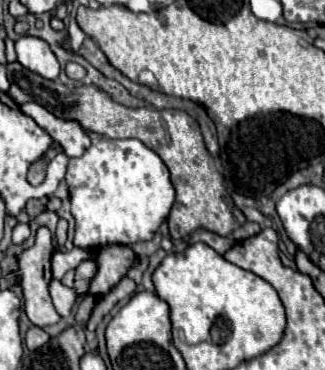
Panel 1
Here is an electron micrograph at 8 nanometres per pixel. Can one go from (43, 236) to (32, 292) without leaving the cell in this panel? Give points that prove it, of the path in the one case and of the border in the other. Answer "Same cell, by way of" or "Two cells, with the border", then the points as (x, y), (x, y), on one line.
Same cell, by way of (25, 262)

